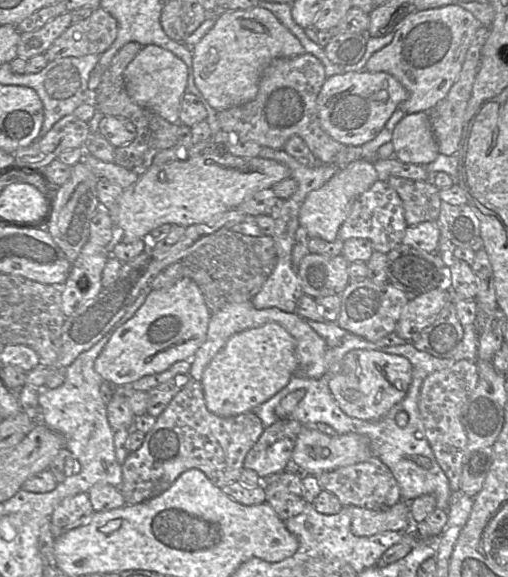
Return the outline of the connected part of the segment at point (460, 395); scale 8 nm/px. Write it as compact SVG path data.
M459 360L450 368L429 374L420 390L418 405L425 426L425 437L449 480L452 494L460 491L463 456L468 442L467 433L461 422L461 411L477 383L476 361Z

